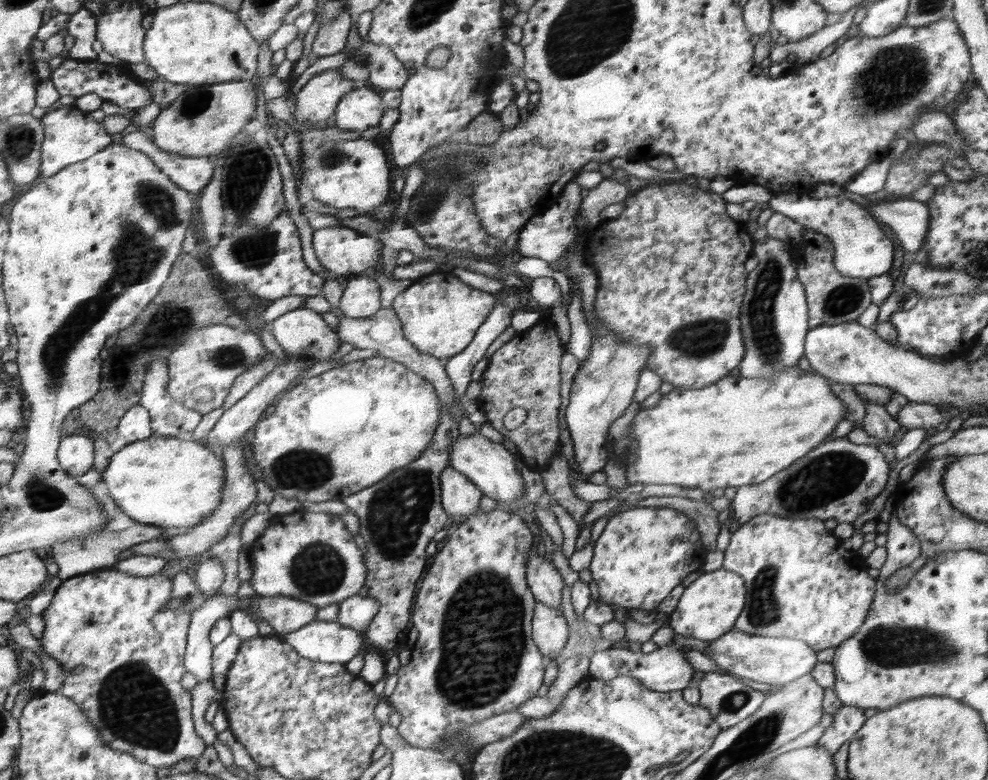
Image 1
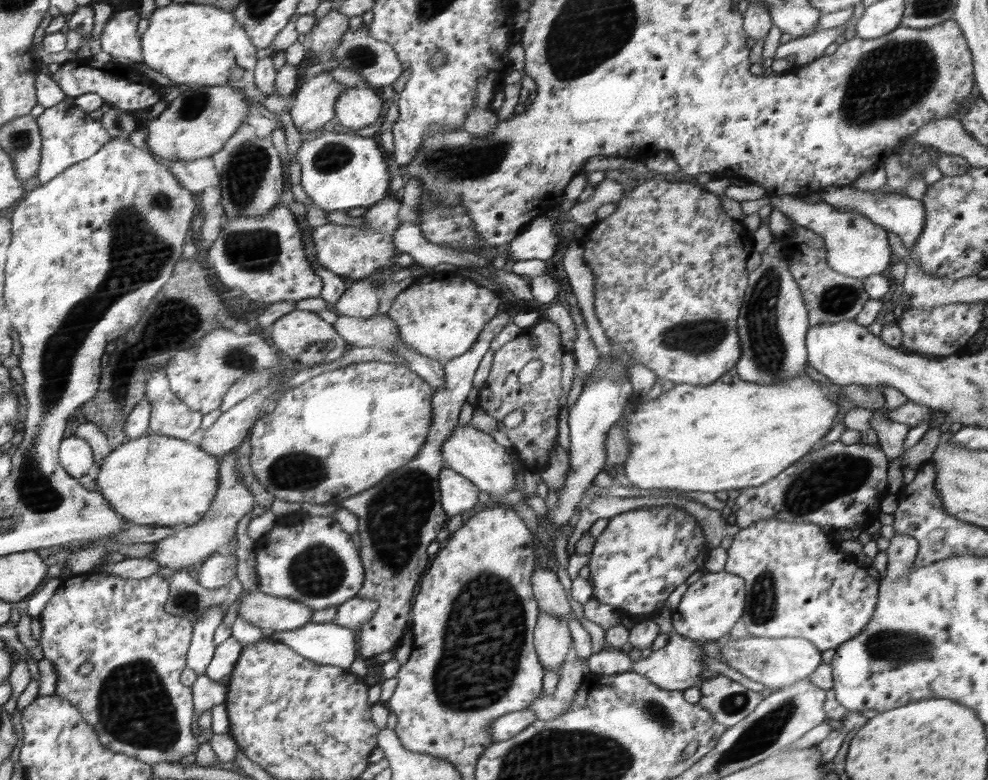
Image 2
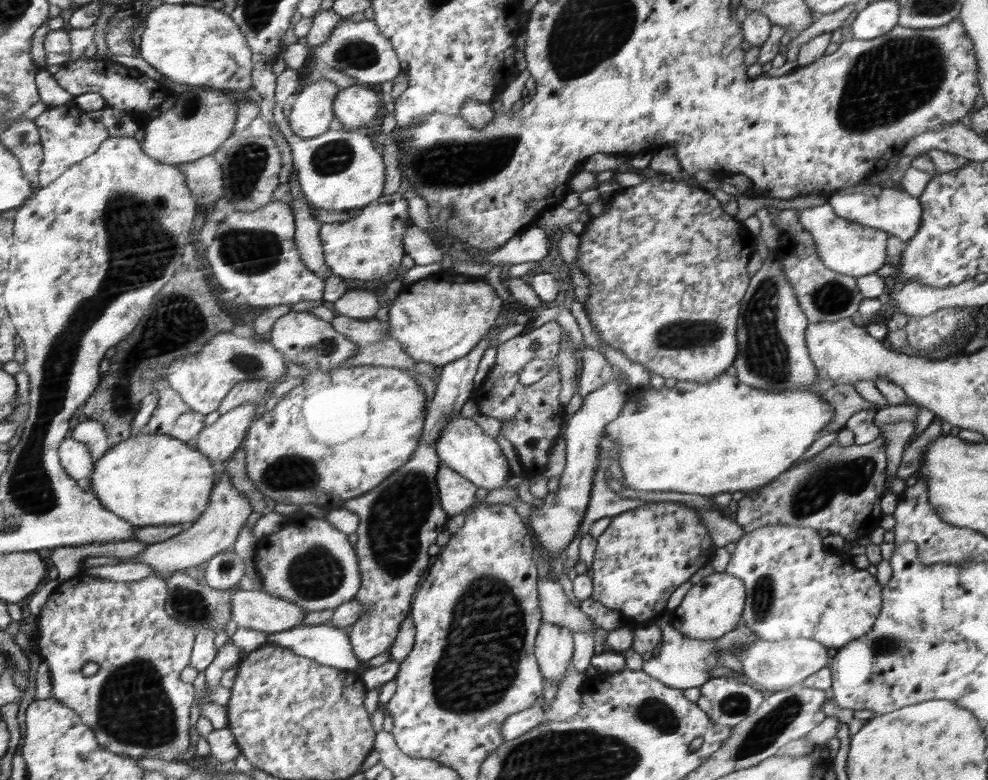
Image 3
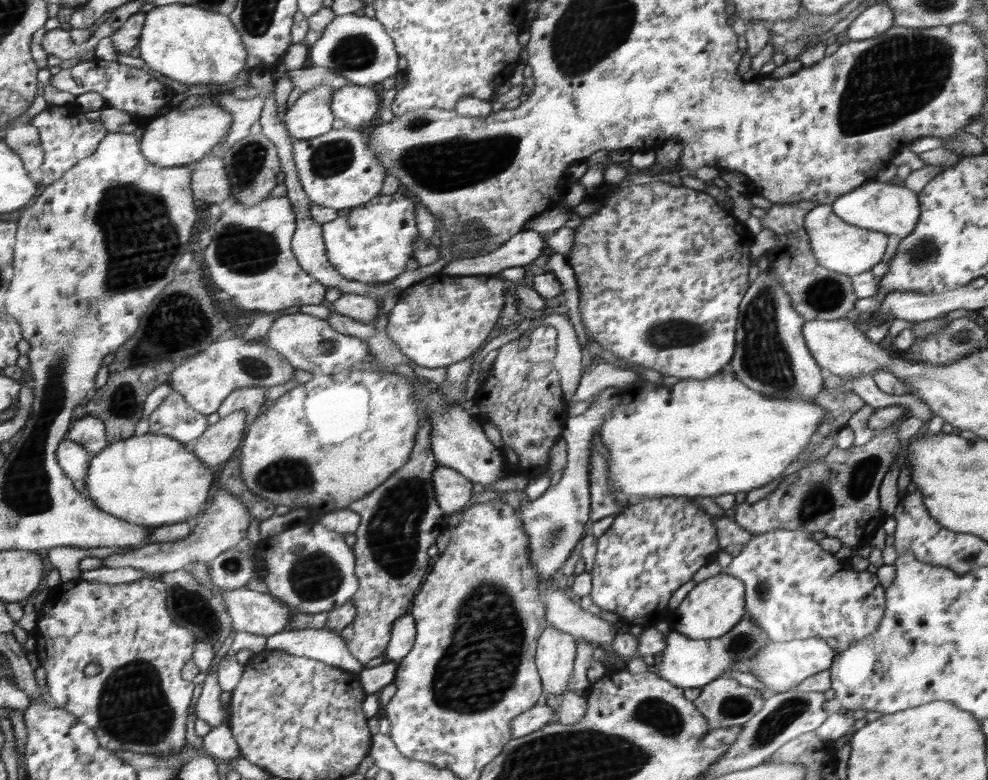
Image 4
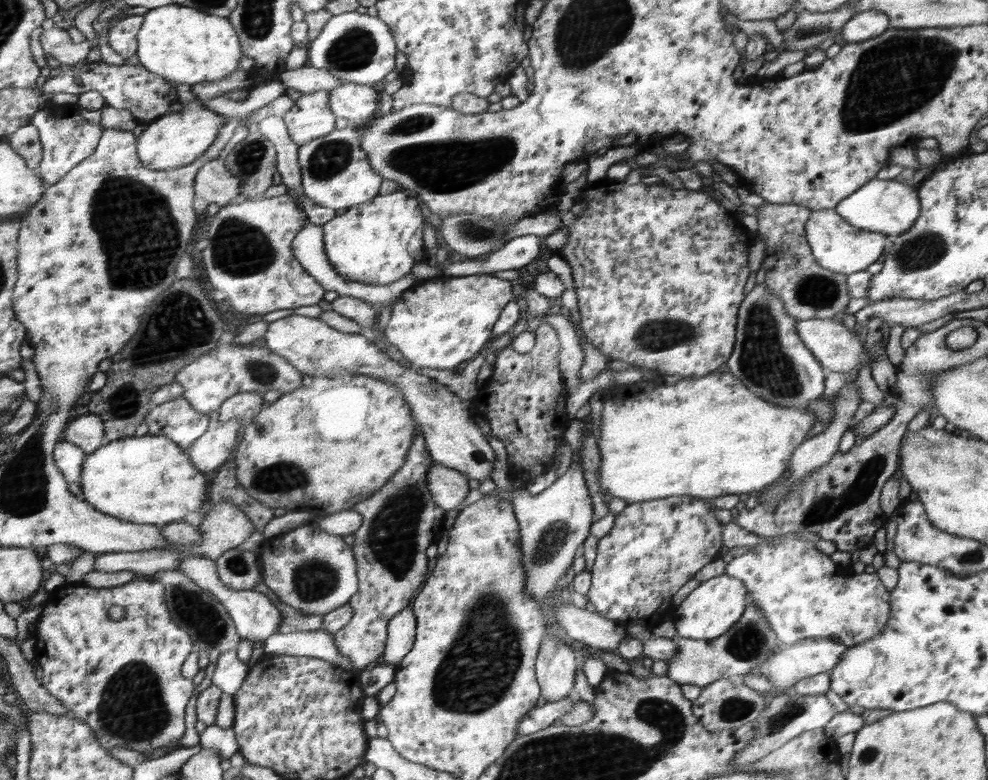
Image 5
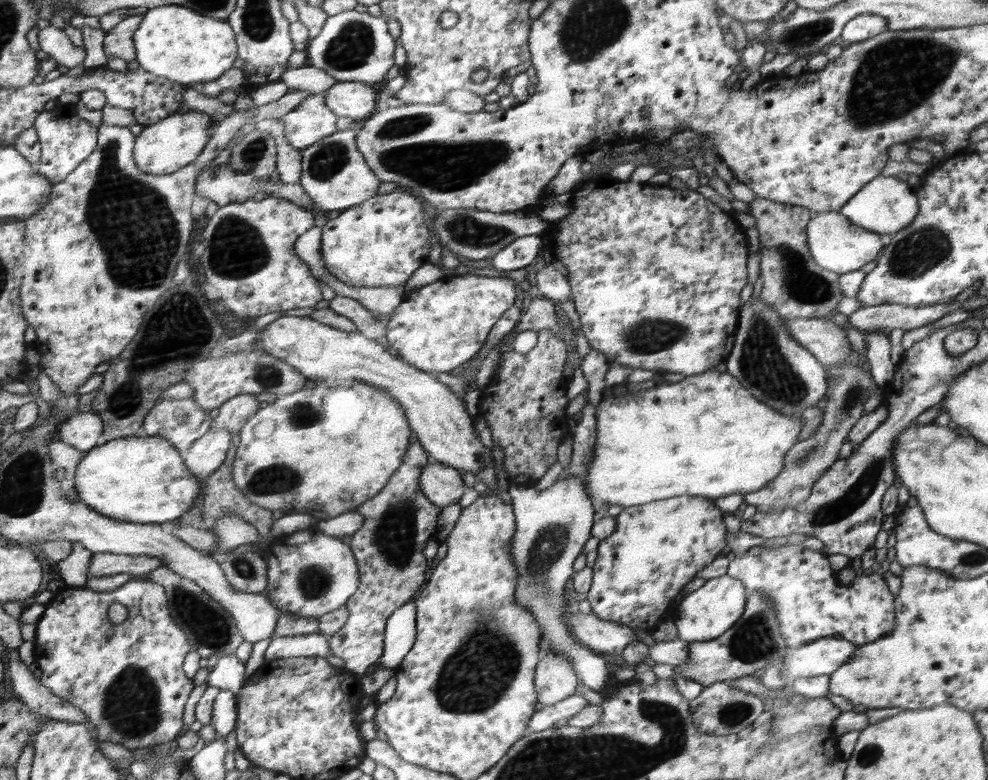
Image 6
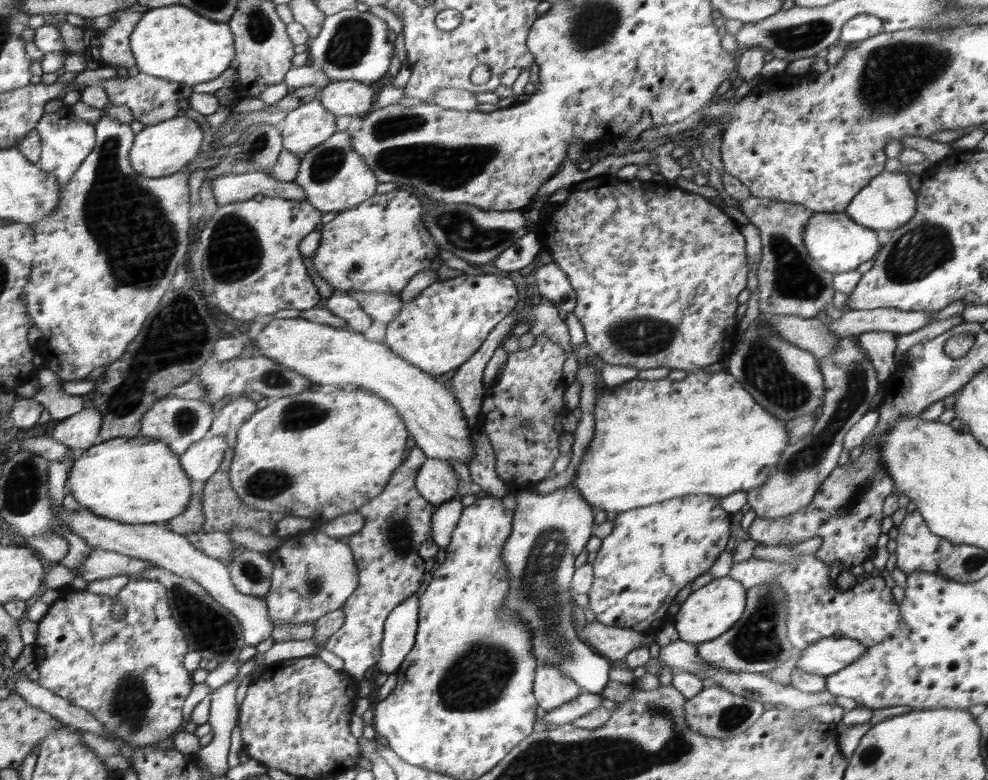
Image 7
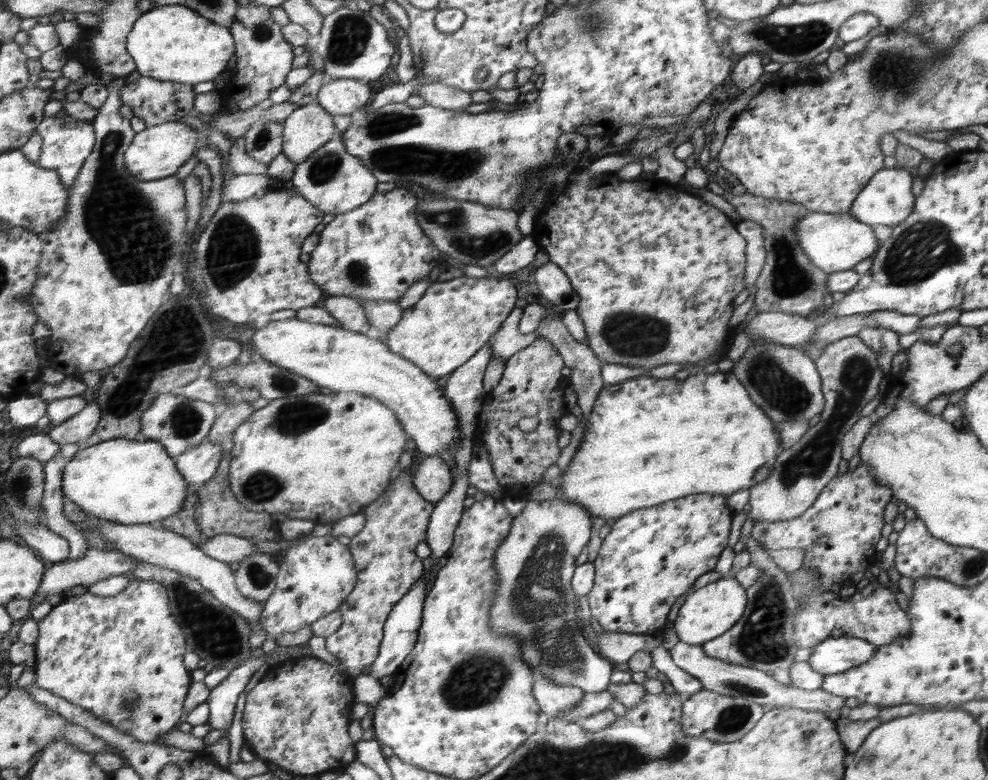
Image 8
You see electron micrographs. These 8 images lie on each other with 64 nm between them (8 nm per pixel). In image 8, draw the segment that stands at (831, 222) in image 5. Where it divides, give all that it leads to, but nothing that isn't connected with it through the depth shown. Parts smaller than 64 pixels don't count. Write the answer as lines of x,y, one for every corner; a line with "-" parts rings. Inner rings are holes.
810,211
797,223
796,229
802,250
809,255
813,265
827,273
854,268
858,262
866,260
868,256
877,252
880,246
874,230
848,213
830,214

